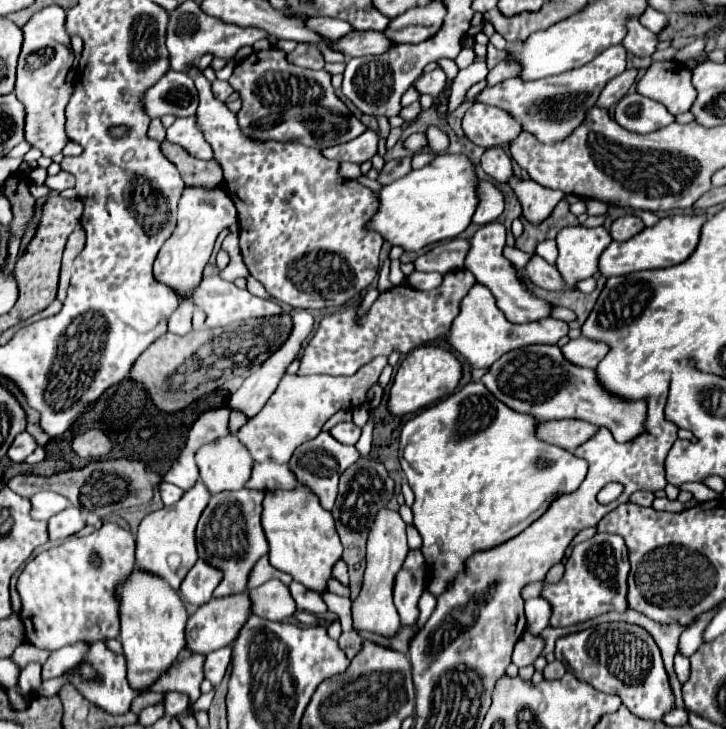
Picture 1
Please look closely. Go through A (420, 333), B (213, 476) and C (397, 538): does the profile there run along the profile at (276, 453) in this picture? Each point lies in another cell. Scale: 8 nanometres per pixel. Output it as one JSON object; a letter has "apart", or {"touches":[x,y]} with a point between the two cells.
{"A":{"touches":[342,375]},"B":{"touches":[246,447]},"C":"apart"}

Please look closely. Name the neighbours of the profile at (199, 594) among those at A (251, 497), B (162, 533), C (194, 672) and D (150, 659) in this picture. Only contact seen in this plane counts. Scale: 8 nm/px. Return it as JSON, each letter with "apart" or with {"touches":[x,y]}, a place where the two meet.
{"A":{"touches":[216,569]},"B":{"touches":[186,574]},"C":"apart","D":{"touches":[183,601]}}

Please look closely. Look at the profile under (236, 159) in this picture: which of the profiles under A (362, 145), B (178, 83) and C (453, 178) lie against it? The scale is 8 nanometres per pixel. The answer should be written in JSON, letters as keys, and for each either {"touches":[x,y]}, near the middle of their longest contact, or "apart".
{"A":{"touches":[327,157]},"B":{"touches":[196,91]},"C":{"touches":[371,217]}}

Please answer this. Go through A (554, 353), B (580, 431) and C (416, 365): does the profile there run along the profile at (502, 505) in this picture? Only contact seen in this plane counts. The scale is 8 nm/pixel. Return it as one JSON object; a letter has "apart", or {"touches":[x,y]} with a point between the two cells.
{"A":{"touches":[505,403]},"B":{"touches":[548,443]},"C":{"touches":[438,400]}}

